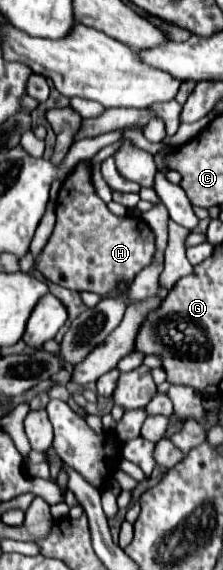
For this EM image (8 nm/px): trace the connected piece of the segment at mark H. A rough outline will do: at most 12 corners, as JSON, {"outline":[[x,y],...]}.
{"outline":[[88,162],[62,182],[34,268],[120,298],[156,254],[138,216],[114,216]]}

